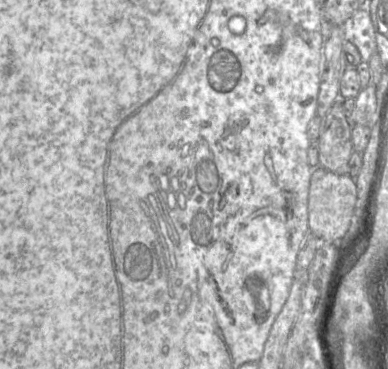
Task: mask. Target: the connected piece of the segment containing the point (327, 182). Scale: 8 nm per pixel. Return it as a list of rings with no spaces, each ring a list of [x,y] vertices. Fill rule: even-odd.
[[[323,167],[312,169],[308,195],[308,227],[323,242],[337,243],[347,232],[357,200],[355,179]]]

